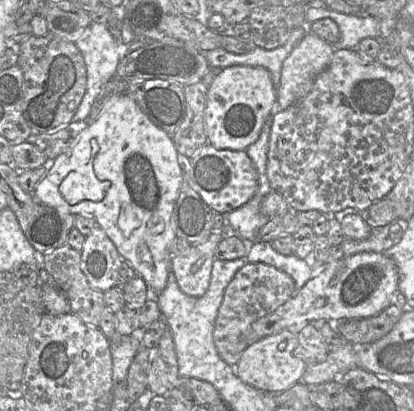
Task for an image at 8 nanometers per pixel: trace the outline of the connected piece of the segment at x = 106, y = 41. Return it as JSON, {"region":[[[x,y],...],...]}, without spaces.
{"region":[[[92,23],[75,43],[87,70],[87,89],[73,121],[87,121],[91,107],[116,72],[127,47],[115,41],[106,24]]]}

